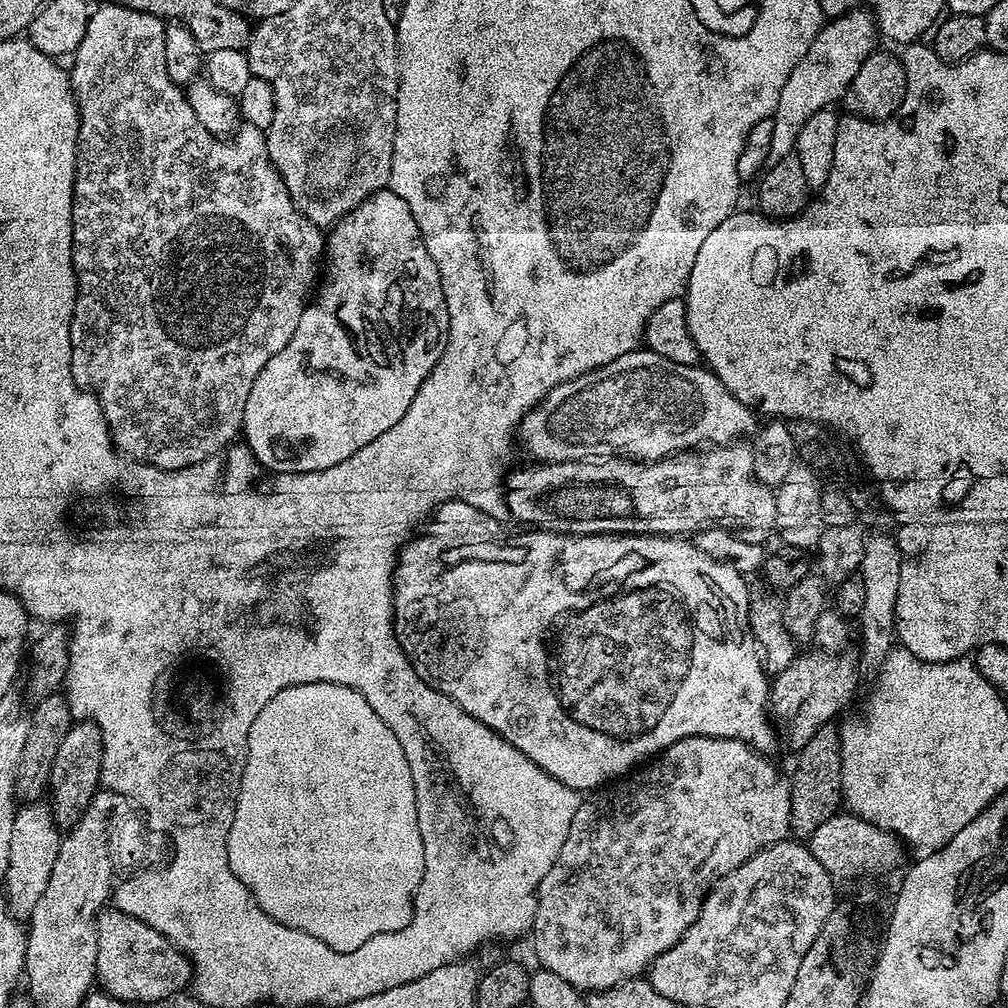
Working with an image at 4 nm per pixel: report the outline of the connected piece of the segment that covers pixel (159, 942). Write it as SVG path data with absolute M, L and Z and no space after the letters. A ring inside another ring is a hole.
M105 906L96 916L96 933L96 980L108 995L140 1006L168 1000L191 985L192 964L188 960L188 955L178 946L174 946L174 942L170 942L166 934L158 934L154 926L146 926L146 922L114 906Z

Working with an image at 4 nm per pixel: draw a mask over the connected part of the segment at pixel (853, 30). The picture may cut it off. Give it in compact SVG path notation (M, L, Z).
M862 8L833 17L821 27L779 94L778 106L771 116L774 129L768 154L770 162L781 160L795 151L798 133L811 114L843 99L861 63L875 49L875 40L878 40L875 20Z

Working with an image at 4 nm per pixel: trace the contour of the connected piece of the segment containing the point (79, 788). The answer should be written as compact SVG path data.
M78 720L73 723L62 743L58 746L57 757L51 767L48 794L50 807L57 827L67 830L76 824L86 806L93 800L100 788L100 774L104 740L95 721Z

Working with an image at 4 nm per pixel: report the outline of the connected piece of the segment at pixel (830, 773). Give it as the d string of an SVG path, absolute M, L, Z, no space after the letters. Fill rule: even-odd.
M833 723L820 727L806 746L799 749L798 760L791 773L790 822L789 831L798 840L807 840L810 834L822 826L826 820L841 809L841 740L840 731Z

